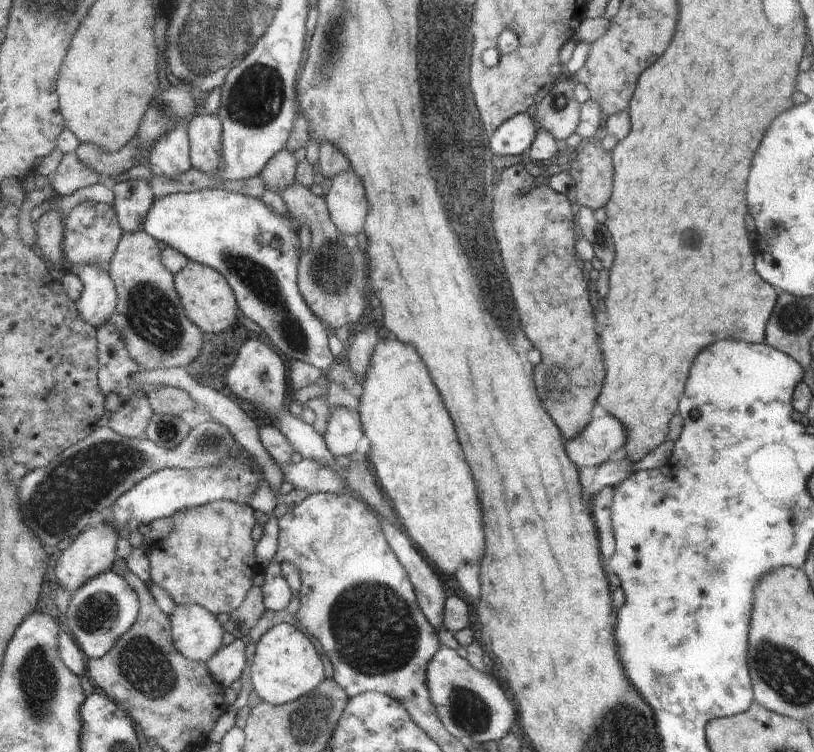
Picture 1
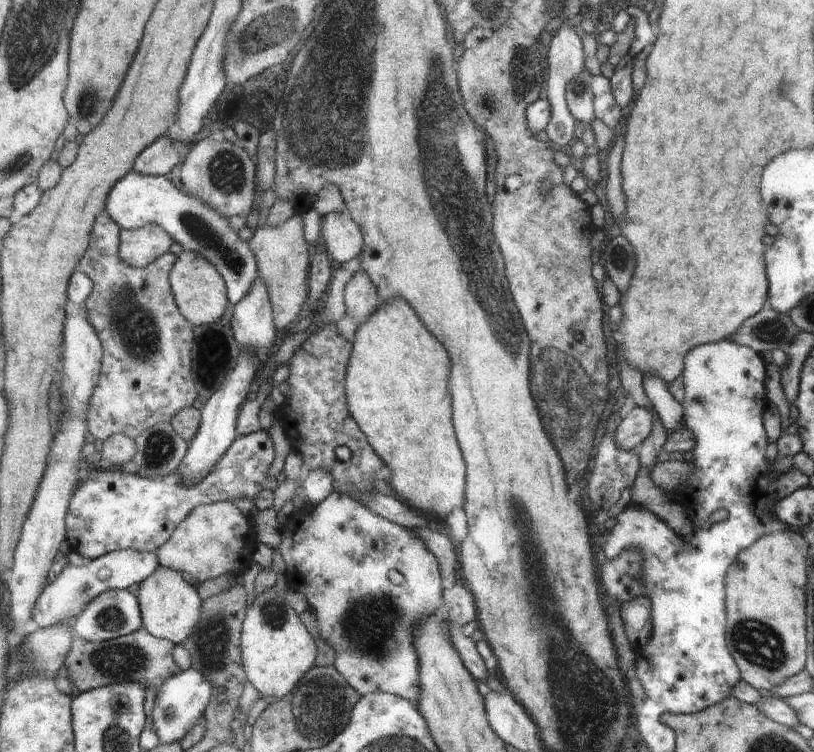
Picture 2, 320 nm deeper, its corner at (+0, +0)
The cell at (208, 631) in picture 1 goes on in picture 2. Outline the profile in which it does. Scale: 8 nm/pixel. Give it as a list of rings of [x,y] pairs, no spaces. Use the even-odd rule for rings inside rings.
[[[162,564],[140,585],[139,598],[145,619],[144,628],[155,637],[171,640],[175,645],[185,641],[185,638],[192,634],[194,626],[201,620],[202,600],[197,590],[184,580],[180,572]]]

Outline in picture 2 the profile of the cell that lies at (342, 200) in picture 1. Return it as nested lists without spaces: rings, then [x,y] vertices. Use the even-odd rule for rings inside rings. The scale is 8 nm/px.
[[[348,209],[321,217],[321,238],[335,267],[352,260],[362,250],[362,234],[356,224]]]

